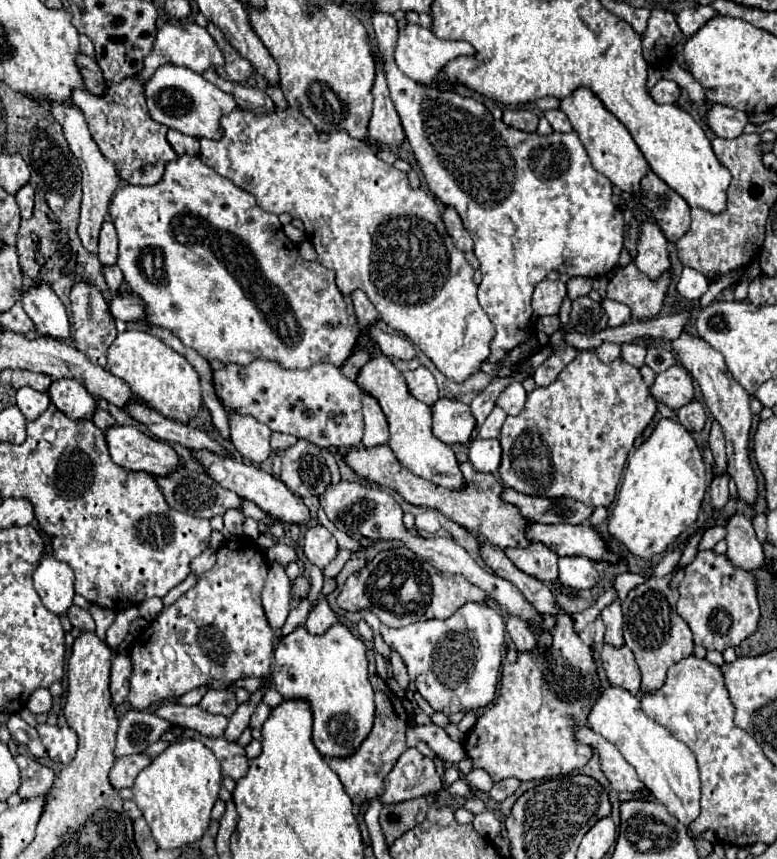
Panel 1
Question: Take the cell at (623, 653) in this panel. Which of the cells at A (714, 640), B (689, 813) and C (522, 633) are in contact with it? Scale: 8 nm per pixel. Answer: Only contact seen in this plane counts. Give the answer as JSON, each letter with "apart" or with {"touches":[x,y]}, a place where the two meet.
{"A":"apart","B":{"touches":[623,687]},"C":"apart"}

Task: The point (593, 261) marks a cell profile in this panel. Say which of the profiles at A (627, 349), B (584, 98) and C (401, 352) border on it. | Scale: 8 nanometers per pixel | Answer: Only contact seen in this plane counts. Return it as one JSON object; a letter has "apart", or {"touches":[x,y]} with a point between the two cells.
{"A":"apart","B":{"touches":[590,159]},"C":"apart"}

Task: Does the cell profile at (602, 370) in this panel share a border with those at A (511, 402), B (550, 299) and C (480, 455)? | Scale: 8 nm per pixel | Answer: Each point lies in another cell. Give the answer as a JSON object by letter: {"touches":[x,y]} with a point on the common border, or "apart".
{"A":{"touches":[522,408]},"B":"apart","C":{"touches":[501,454]}}

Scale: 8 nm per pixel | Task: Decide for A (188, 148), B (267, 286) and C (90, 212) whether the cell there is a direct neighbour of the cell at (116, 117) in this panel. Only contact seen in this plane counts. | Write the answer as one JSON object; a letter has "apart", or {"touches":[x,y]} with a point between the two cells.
{"A":{"touches":[170,144]},"B":{"touches":[153,184]},"C":{"touches":[96,142]}}

